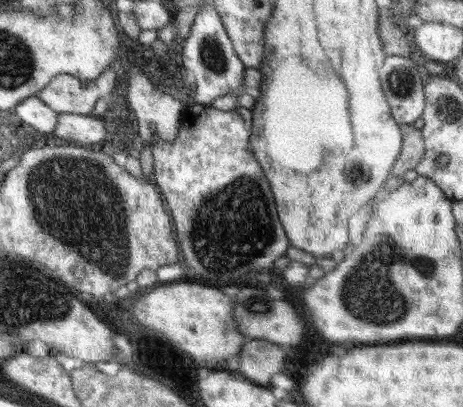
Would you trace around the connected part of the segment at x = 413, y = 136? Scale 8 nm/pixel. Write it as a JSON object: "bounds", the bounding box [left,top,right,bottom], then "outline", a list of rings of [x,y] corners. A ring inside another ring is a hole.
{"bounds":[392,125,426,177],"outline":[[[400,125],[403,132],[403,151],[398,155],[398,160],[392,167],[392,172],[396,177],[403,176],[409,169],[415,169],[426,155],[426,147],[423,147],[421,131],[413,125]]]}

